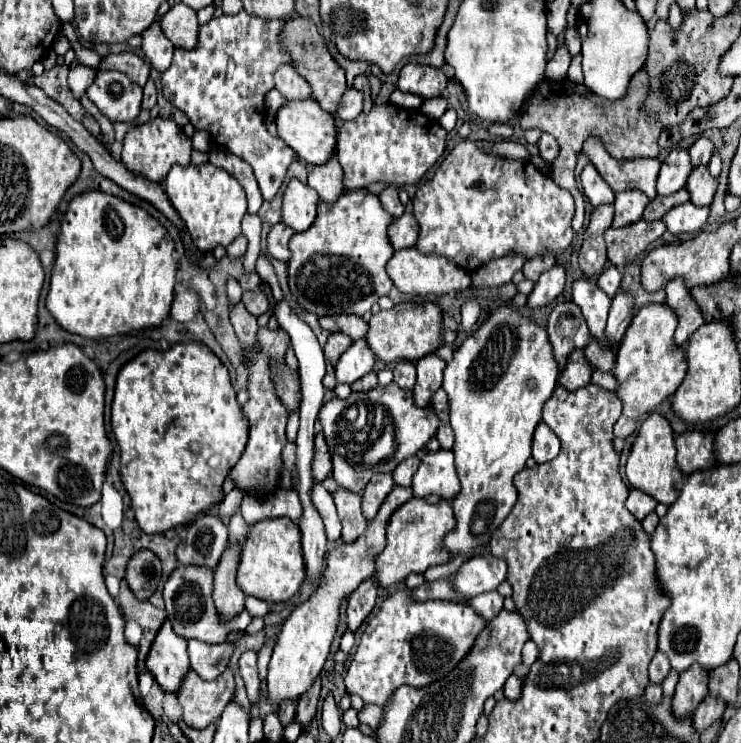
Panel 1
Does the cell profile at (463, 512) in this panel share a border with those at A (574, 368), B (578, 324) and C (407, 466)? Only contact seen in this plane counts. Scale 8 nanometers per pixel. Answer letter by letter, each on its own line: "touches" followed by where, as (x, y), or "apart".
A: touches (557, 376)
B: touches (551, 346)
C: apart

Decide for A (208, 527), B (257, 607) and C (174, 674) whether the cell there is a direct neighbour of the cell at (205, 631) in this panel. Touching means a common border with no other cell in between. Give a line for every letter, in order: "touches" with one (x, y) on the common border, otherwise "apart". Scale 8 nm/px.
A: touches (196, 565)
B: touches (249, 613)
C: touches (174, 630)

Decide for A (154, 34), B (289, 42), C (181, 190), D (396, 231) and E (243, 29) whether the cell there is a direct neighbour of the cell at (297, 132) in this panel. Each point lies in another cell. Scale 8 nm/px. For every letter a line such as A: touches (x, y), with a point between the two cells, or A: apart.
A: apart
B: touches (321, 107)
C: apart
D: apart
E: touches (288, 146)

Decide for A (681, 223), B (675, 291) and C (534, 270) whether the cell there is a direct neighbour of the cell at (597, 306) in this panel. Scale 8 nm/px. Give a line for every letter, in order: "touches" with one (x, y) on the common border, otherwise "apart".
A: apart
B: apart
C: apart

